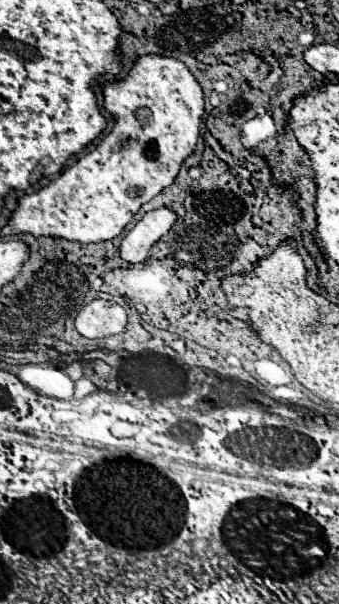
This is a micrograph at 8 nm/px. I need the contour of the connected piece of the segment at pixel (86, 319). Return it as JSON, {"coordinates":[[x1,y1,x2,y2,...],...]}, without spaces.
{"coordinates":[[91,301,77,315,77,331,87,339,103,339,125,331,127,313,115,301]]}

